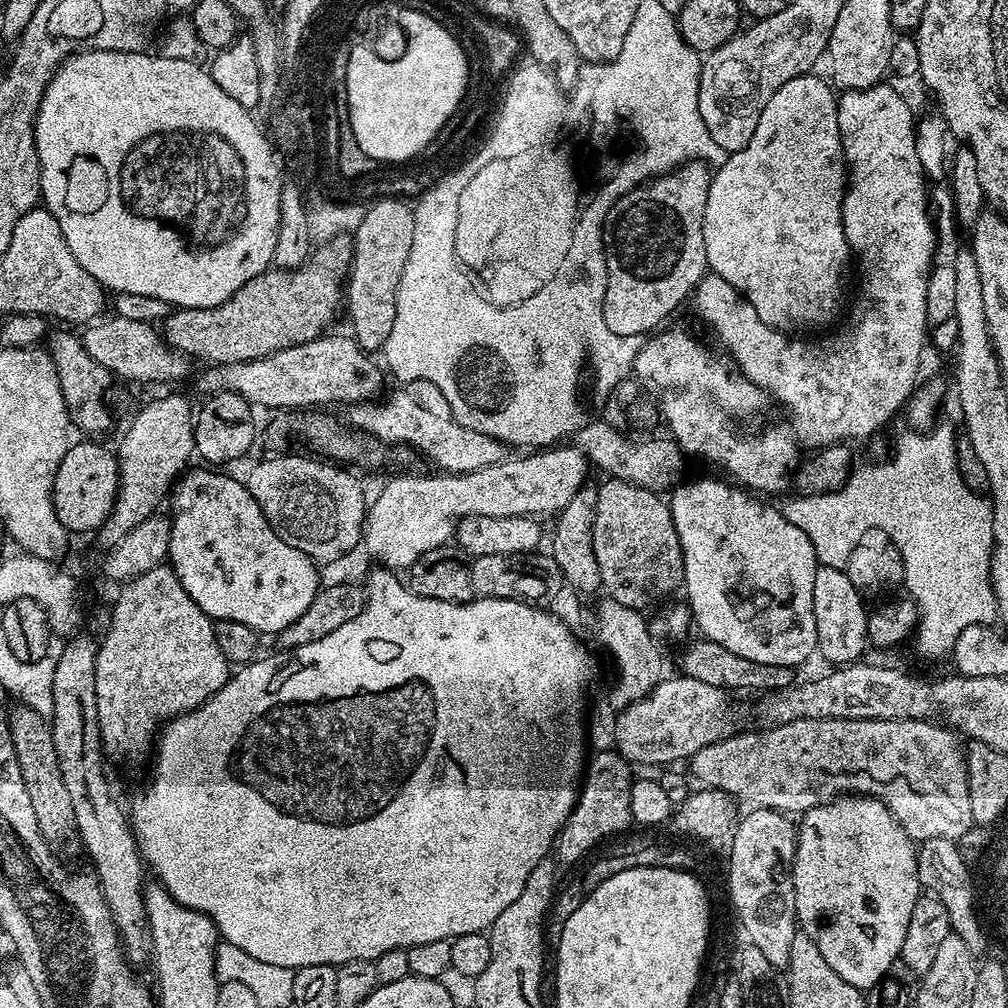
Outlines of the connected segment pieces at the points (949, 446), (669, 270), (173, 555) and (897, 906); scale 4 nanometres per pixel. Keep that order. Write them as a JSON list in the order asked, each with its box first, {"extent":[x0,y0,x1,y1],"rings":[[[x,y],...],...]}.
[{"extent":[779,422,998,660],"rings":[[[940,422],[931,430],[922,433],[915,430],[907,430],[896,440],[896,453],[892,460],[884,460],[881,464],[864,464],[861,468],[853,467],[848,476],[848,480],[838,489],[832,492],[821,492],[819,494],[805,495],[805,500],[788,500],[785,504],[779,505],[779,510],[806,538],[810,538],[810,546],[814,546],[814,554],[817,561],[825,568],[843,568],[847,566],[851,551],[859,544],[859,539],[871,528],[884,530],[893,540],[894,546],[901,552],[904,563],[903,587],[908,587],[907,595],[913,604],[916,605],[918,613],[918,627],[914,633],[916,640],[916,652],[924,660],[940,660],[949,655],[955,644],[955,639],[962,633],[962,630],[969,629],[970,626],[987,625],[992,626],[997,623],[998,613],[996,610],[996,599],[992,589],[992,543],[994,542],[994,518],[992,517],[992,502],[987,495],[970,490],[966,482],[962,482],[962,474],[958,474],[958,462],[956,461],[956,438],[957,433],[953,425],[947,422]]]},{"extent":[602,160,713,334],"rings":[[[689,160],[623,193],[604,217],[602,251],[608,274],[602,284],[602,314],[614,334],[655,333],[665,323],[663,320],[695,293],[698,282],[709,271],[702,222],[712,174],[713,169],[705,161]]]},{"extent":[167,467,322,634],"rings":[[[207,467],[194,468],[181,475],[170,493],[172,529],[167,559],[172,571],[182,582],[186,594],[190,594],[190,598],[194,598],[194,602],[198,602],[200,609],[213,621],[233,619],[252,627],[256,633],[278,634],[290,626],[298,614],[306,614],[310,602],[314,602],[316,593],[320,591],[322,581],[316,573],[316,561],[278,538],[266,514],[262,514],[262,506],[254,502],[243,479],[235,480],[232,476],[223,476],[220,473],[223,471]]]},{"extent":[792,794,922,990],"rings":[[[859,794],[837,796],[836,799],[828,801],[827,804],[814,806],[810,811],[799,817],[796,829],[796,857],[792,863],[796,923],[799,931],[805,932],[810,938],[814,938],[818,950],[822,950],[822,958],[826,958],[826,962],[830,962],[834,974],[846,978],[846,982],[850,982],[850,986],[861,990],[869,990],[868,988],[872,987],[872,989],[875,989],[899,961],[902,942],[906,938],[906,925],[909,924],[910,914],[914,911],[914,902],[922,895],[918,866],[916,865],[916,850],[917,845],[906,834],[904,827],[894,818],[894,814],[890,814],[886,805],[881,800],[875,800],[873,796]]]}]

